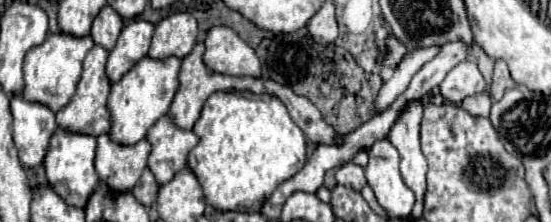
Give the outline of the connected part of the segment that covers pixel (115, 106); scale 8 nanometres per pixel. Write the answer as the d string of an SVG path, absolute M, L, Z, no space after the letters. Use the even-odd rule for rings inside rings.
M144 56L130 72L126 72L118 82L112 84L110 98L108 98L108 110L112 110L112 128L110 134L116 138L116 142L132 144L146 136L148 128L168 112L172 98L180 86L178 72L180 72L182 60L176 56L168 58L150 58Z

